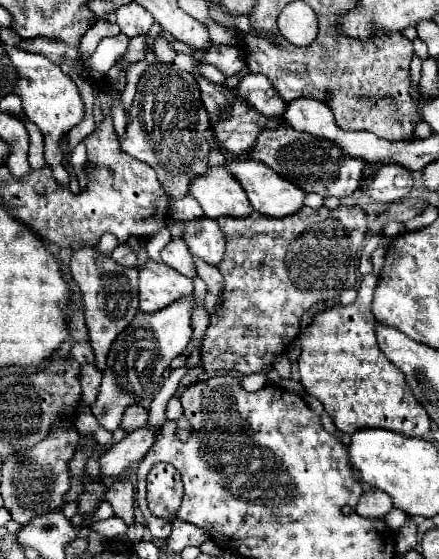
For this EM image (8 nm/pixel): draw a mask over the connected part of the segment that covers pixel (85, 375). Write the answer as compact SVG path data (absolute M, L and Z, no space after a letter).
M93 364L81 366L81 400L85 404L93 404L101 386L101 372Z

